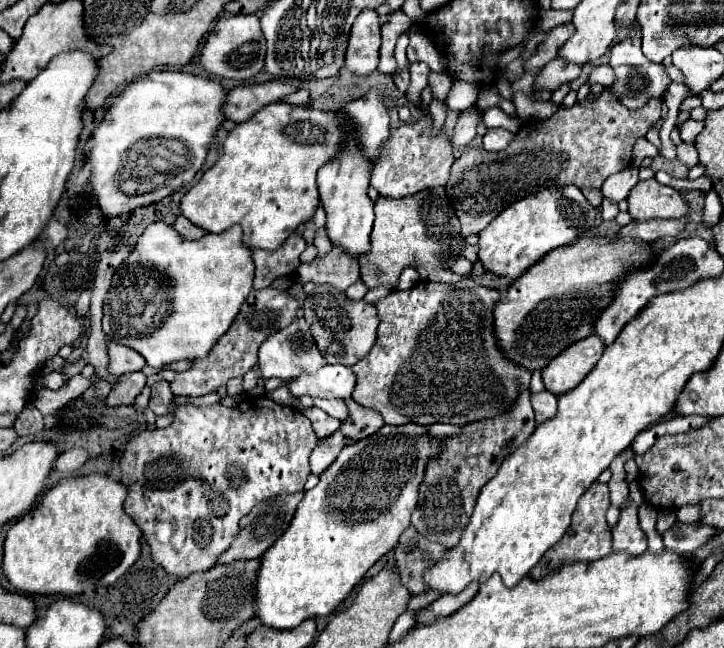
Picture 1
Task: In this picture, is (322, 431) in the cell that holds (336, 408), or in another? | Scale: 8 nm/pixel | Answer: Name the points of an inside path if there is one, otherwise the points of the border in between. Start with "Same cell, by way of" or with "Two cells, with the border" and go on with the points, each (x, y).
Two cells, with the border (314, 406), (322, 409), (327, 415), (340, 419), (342, 422)

